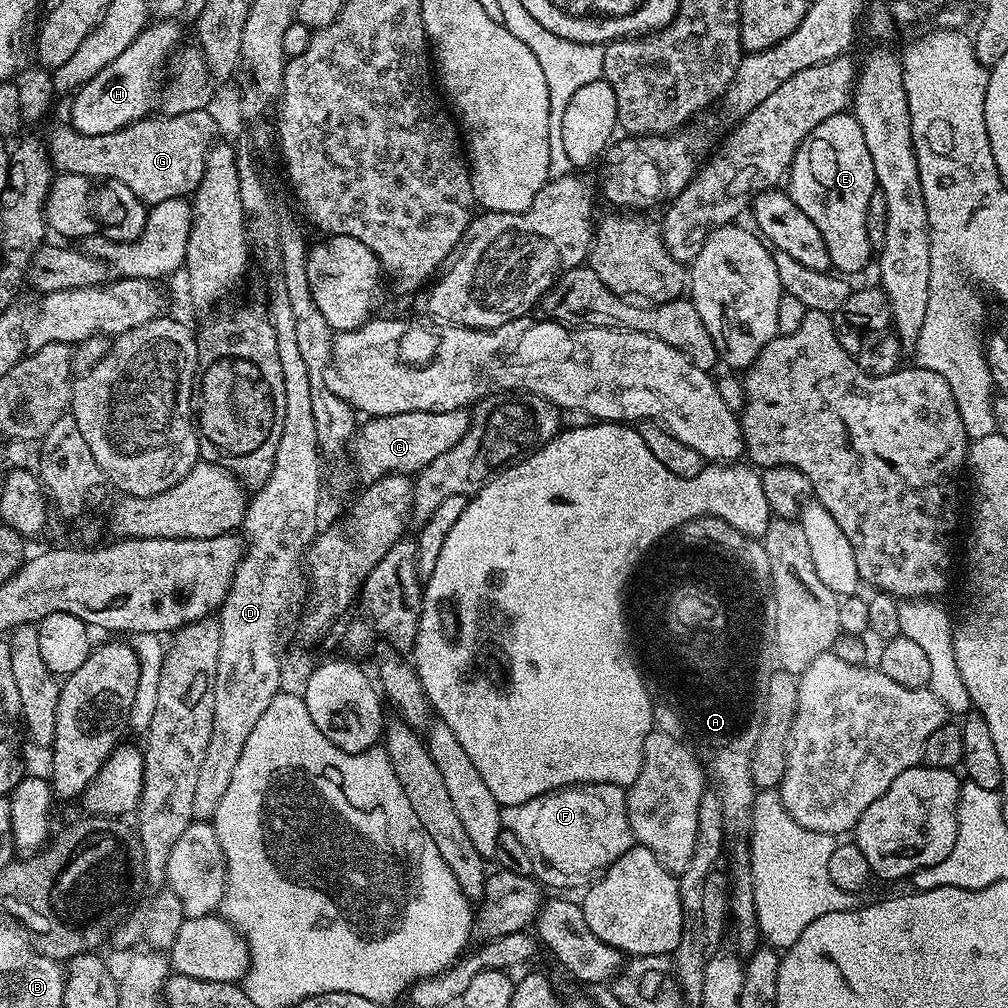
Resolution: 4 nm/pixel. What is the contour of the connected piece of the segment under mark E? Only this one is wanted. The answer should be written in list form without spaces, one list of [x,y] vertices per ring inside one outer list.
[[[842,111],[826,118],[800,143],[786,177],[786,191],[788,197],[802,210],[802,214],[806,214],[806,218],[818,226],[828,251],[829,265],[837,273],[860,272],[867,266],[871,256],[873,259],[874,245],[866,234],[866,206],[870,202],[870,194],[878,189],[874,162],[870,158],[870,150],[866,150],[866,138],[862,138],[862,126],[858,126],[855,116]]]

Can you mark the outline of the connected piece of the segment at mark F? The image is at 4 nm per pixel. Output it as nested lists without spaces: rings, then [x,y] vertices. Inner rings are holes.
[[[619,784],[555,788],[553,792],[530,798],[530,802],[503,805],[500,826],[522,841],[523,848],[530,853],[532,876],[545,889],[587,889],[634,846],[628,817],[628,793]]]

